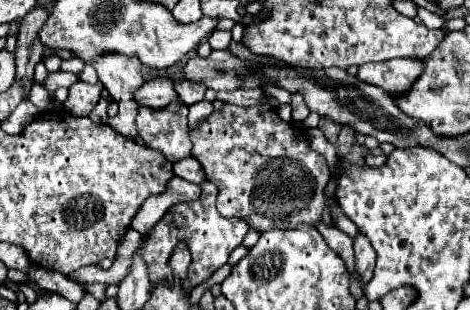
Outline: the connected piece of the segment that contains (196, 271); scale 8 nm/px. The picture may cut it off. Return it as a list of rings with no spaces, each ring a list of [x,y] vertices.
[[[205,180],[200,186],[200,198],[193,202],[182,202],[182,204],[172,206],[164,214],[164,218],[146,234],[142,248],[138,250],[138,254],[142,256],[142,260],[146,264],[152,286],[158,286],[158,284],[170,286],[172,284],[172,270],[168,266],[168,260],[170,260],[176,244],[186,242],[186,246],[192,254],[192,262],[188,266],[188,274],[186,274],[186,280],[182,282],[182,288],[186,292],[192,292],[198,284],[208,280],[220,266],[224,266],[228,262],[230,252],[244,240],[244,234],[250,230],[246,220],[224,218],[218,214],[218,210],[216,210],[218,188],[212,182]]]

